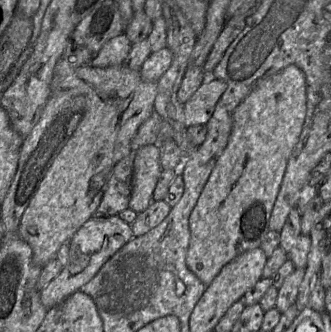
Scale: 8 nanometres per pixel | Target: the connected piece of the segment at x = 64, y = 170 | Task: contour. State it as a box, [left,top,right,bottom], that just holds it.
[17,64,157,267]

